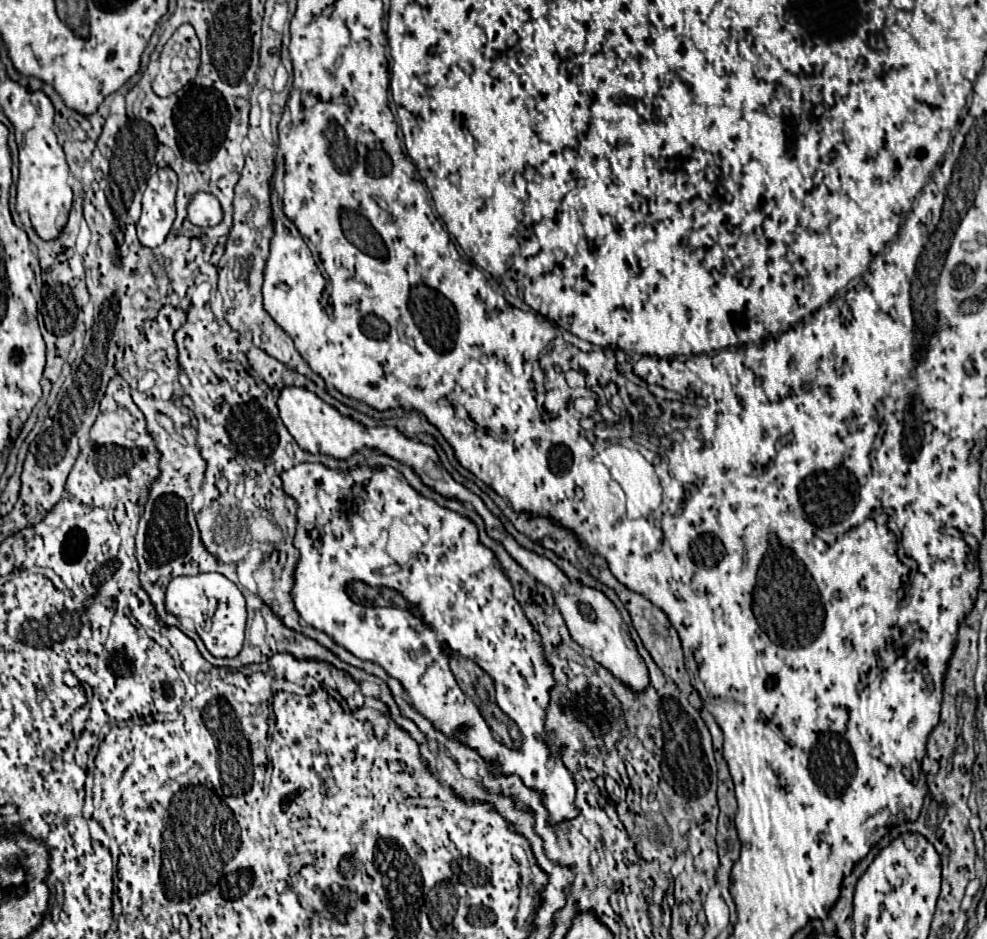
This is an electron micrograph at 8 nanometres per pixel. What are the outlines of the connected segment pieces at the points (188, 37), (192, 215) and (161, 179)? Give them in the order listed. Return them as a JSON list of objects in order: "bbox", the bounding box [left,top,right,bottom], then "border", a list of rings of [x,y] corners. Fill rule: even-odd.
[{"bbox":[153,26,199,96],"border":[[[179,26],[161,52],[159,74],[153,78],[157,96],[171,96],[197,76],[199,38],[191,26]]]},{"bbox":[189,192,223,228],"border":[[[207,192],[195,194],[189,204],[189,220],[201,228],[217,226],[223,220],[223,210],[219,200]]]},{"bbox":[137,166,177,246],"border":[[[163,166],[149,180],[143,192],[143,212],[137,222],[137,236],[143,246],[161,246],[175,220],[177,174]]]}]

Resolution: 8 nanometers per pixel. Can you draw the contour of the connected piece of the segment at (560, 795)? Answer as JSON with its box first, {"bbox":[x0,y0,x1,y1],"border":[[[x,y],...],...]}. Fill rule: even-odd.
{"bbox":[281,462,579,822],"border":[[[305,462],[283,472],[281,478],[283,478],[285,492],[297,500],[299,526],[295,534],[295,546],[299,548],[301,558],[295,570],[293,598],[301,618],[307,624],[327,632],[337,644],[345,646],[355,656],[381,664],[393,678],[397,678],[405,686],[405,692],[409,694],[411,704],[425,718],[429,718],[437,730],[443,730],[447,736],[461,738],[467,746],[479,750],[483,758],[497,760],[497,772],[519,774],[529,788],[541,790],[543,804],[547,806],[553,822],[575,818],[579,810],[573,804],[573,798],[575,798],[573,776],[553,752],[555,748],[545,740],[547,736],[543,730],[545,710],[549,704],[549,688],[553,688],[551,666],[543,660],[541,640],[539,636],[533,636],[535,634],[533,626],[527,622],[521,606],[513,598],[513,586],[509,578],[503,574],[501,566],[497,564],[495,554],[483,544],[479,544],[475,524],[469,518],[459,516],[449,508],[441,508],[433,500],[427,500],[421,494],[417,494],[407,484],[407,480],[393,468],[383,468],[383,470],[357,468],[351,472],[341,472],[341,470],[329,470],[323,464]],[[393,518],[403,518],[405,524],[421,524],[429,534],[429,542],[423,544],[421,550],[411,554],[407,566],[394,565],[393,560],[387,566],[386,544],[388,529]],[[355,580],[373,587],[399,590],[409,602],[417,604],[419,614],[411,614],[409,610],[401,610],[401,608],[373,608],[373,606],[367,608],[367,606],[355,604],[345,592],[347,584]],[[443,646],[449,646],[451,650],[457,650],[463,656],[475,660],[493,678],[493,684],[497,686],[499,708],[507,716],[511,716],[511,720],[521,730],[523,744],[519,750],[509,750],[501,742],[493,740],[491,730],[487,722],[483,722],[477,706],[457,686]],[[461,724],[467,724],[465,734],[457,732]]]}

